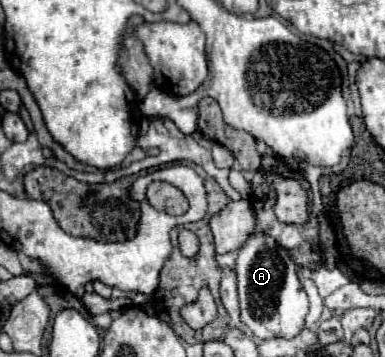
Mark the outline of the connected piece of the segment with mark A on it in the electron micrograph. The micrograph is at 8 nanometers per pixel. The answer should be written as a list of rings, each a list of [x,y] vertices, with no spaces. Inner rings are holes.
[[[265,232],[249,234],[249,238],[239,248],[239,256],[235,260],[235,272],[239,288],[241,322],[253,332],[255,338],[265,340],[275,336],[267,324],[273,318],[277,322],[279,336],[283,338],[293,338],[303,330],[303,322],[309,312],[309,300],[299,282],[297,268],[299,266],[293,260],[293,254]]]

